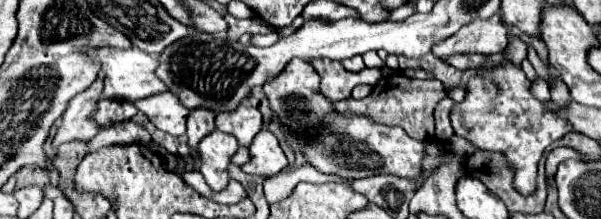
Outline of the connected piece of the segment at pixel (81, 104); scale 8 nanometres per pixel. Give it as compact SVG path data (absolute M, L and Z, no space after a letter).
M99 75L91 83L89 89L85 89L83 93L75 95L69 101L69 107L63 113L59 129L53 137L55 149L59 149L63 143L69 143L69 141L83 141L85 143L97 135L99 125L89 115L91 115L93 107L97 105L97 101L101 99L101 89L103 89L103 75Z

